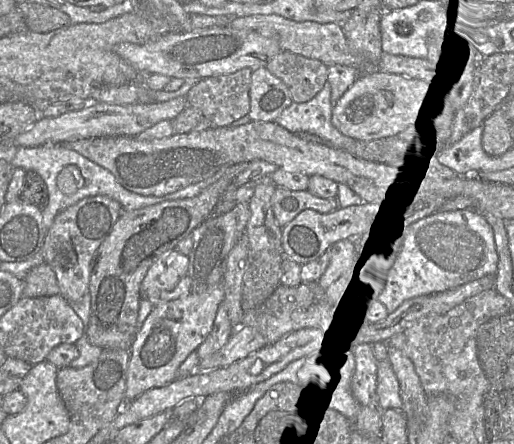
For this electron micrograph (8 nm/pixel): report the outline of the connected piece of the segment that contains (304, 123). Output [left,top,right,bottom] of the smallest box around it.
[274,81,357,152]

